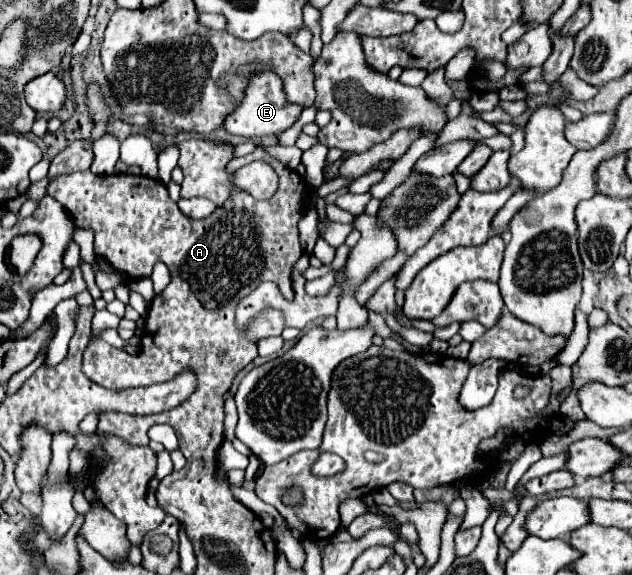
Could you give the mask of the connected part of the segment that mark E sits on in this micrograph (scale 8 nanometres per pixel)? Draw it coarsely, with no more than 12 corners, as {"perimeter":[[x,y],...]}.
{"perimeter":[[256,73],[224,129],[278,135],[302,105],[288,103],[276,73]]}

